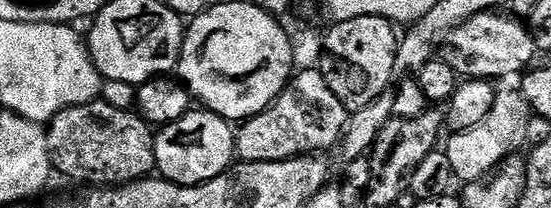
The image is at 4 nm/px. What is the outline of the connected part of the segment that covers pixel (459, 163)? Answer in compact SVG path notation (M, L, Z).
M499 90L496 105L492 105L492 113L488 113L488 117L484 117L484 121L480 121L476 129L468 129L464 133L453 133L449 136L450 140L444 143L444 150L448 162L452 165L455 180L463 184L476 181L484 177L488 169L492 169L509 155L515 154L519 150L518 146L526 143L531 114L530 103L524 98L521 90Z

